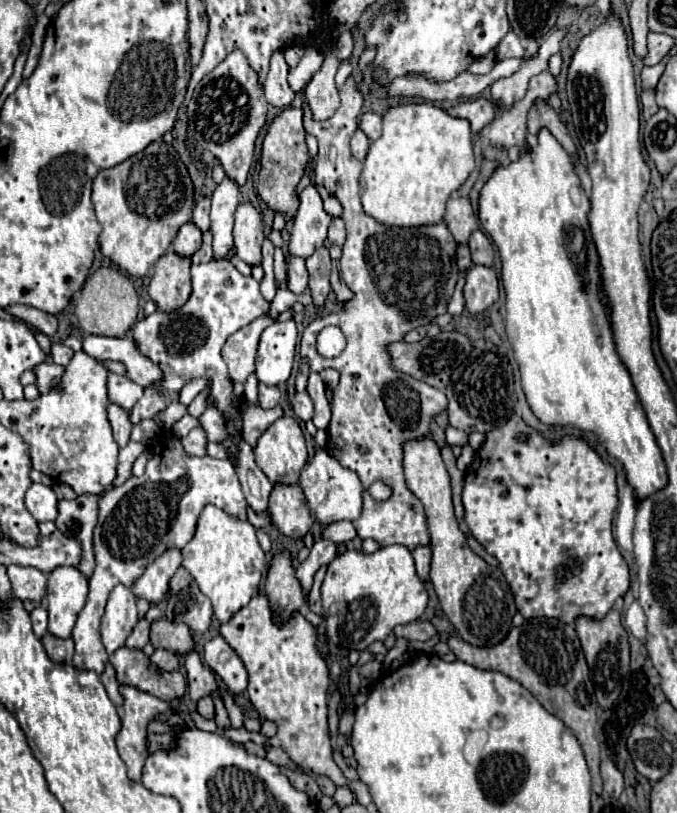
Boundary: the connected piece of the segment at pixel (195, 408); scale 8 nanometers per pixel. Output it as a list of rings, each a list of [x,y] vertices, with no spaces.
[[[206,389],[206,391],[200,391],[200,393],[196,395],[196,399],[188,405],[188,413],[194,415],[194,417],[200,417],[210,405],[214,405],[214,401],[212,401],[208,389]]]

